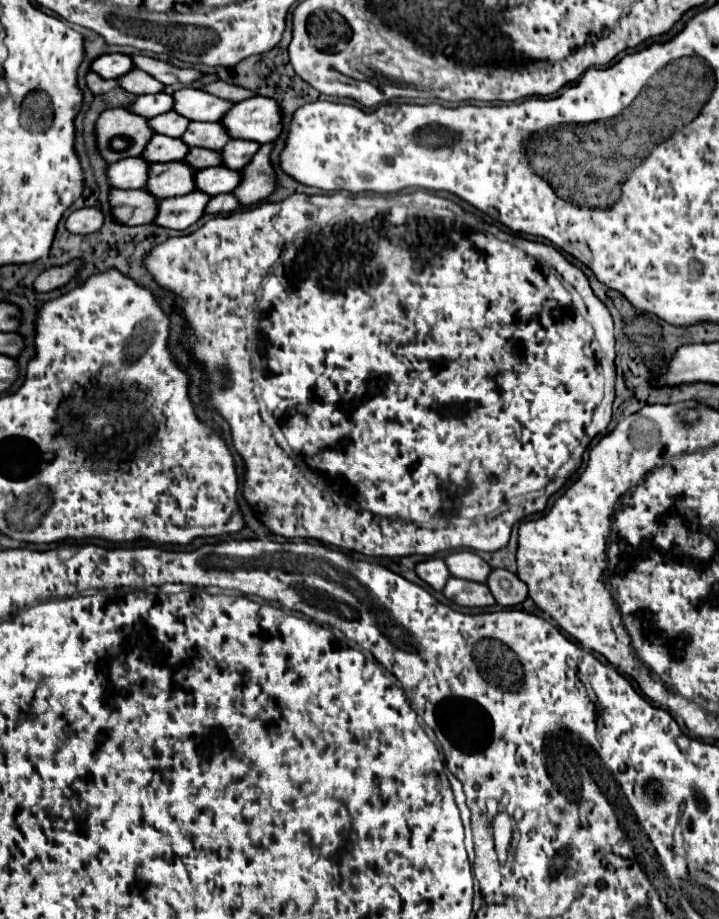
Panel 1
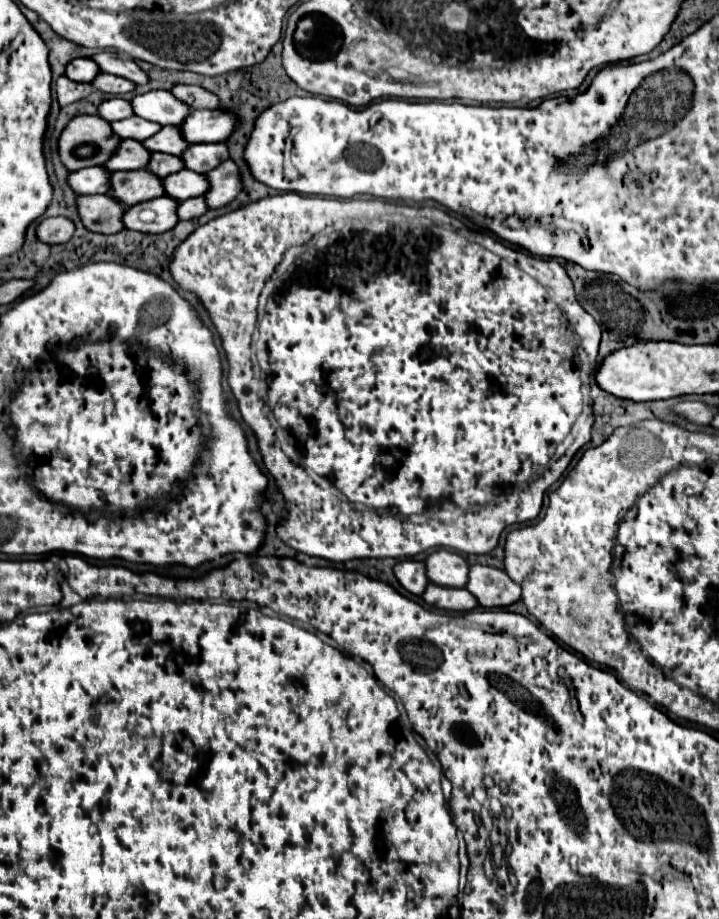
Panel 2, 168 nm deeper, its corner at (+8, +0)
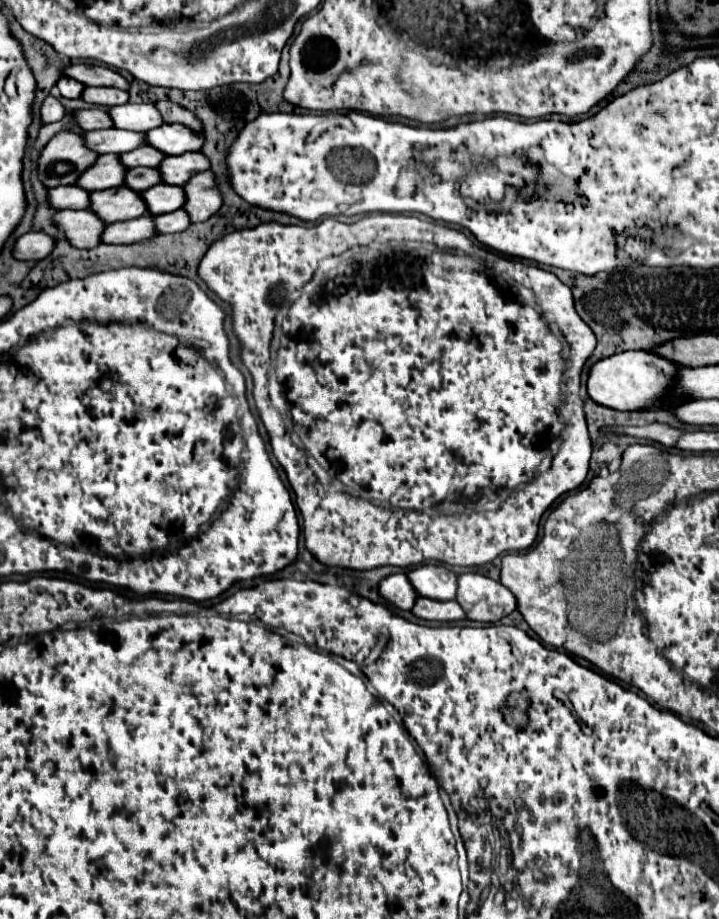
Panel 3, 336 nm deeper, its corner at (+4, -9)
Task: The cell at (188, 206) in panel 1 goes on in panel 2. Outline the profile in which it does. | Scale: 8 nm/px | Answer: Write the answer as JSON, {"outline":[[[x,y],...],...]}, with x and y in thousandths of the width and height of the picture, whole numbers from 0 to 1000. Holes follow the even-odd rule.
{"outline":[[[223,213],[217,218],[189,222],[189,226],[175,229],[172,246],[200,255],[225,255],[248,244],[248,224],[250,220],[236,218],[236,213]]]}

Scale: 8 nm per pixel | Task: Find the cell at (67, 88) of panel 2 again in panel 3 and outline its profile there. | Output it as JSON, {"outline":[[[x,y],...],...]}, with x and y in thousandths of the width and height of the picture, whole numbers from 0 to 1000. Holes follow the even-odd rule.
{"outline":[[[64,106],[56,114],[56,127],[58,127],[58,134],[75,134],[75,132],[83,132],[89,127],[92,119],[81,112],[78,106]]]}

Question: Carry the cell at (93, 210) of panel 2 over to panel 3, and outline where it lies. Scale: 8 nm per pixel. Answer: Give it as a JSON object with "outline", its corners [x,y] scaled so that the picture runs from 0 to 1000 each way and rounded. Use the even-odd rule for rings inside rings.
{"outline":[[[81,230],[72,236],[72,243],[89,254],[89,258],[106,271],[128,271],[139,264],[145,243],[125,230]]]}

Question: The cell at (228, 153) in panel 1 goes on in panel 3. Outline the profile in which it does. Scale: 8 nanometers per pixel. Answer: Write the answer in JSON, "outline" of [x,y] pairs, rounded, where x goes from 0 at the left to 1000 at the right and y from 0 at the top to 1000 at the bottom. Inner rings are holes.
{"outline":[[[278,164],[228,171],[228,175],[223,175],[220,180],[225,199],[248,201],[248,203],[253,203],[270,188],[278,188],[287,184],[289,184],[289,173]]]}

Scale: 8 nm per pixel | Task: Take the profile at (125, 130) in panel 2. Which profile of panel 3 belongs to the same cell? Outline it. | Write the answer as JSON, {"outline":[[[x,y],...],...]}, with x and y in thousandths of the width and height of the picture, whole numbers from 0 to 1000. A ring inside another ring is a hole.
{"outline":[[[136,140],[136,143],[120,143],[117,145],[117,158],[128,162],[136,169],[145,166],[175,166],[195,158],[200,158],[200,145],[172,143],[172,140]]]}

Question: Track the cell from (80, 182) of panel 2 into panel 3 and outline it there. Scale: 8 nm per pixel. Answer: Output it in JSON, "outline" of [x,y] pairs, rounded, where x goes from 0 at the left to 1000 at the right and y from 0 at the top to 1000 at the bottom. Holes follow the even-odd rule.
{"outline":[[[89,201],[67,206],[67,221],[75,230],[83,227],[122,227],[122,208],[108,201]]]}

